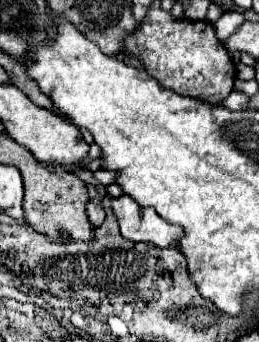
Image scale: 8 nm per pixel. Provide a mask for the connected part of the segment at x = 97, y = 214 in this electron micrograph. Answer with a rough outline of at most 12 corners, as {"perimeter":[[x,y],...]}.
{"perimeter":[[89,202],[87,216],[93,226],[105,218],[103,206]]}

